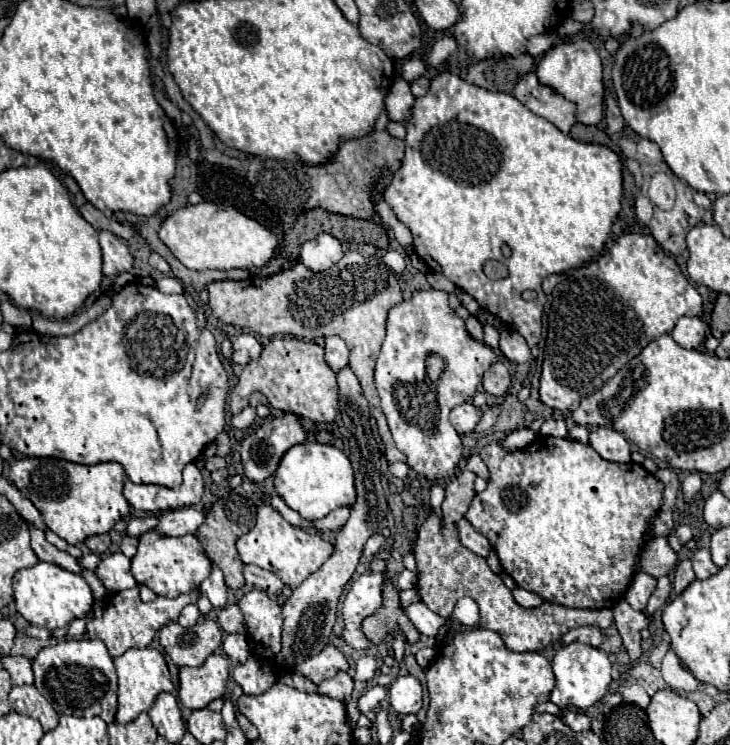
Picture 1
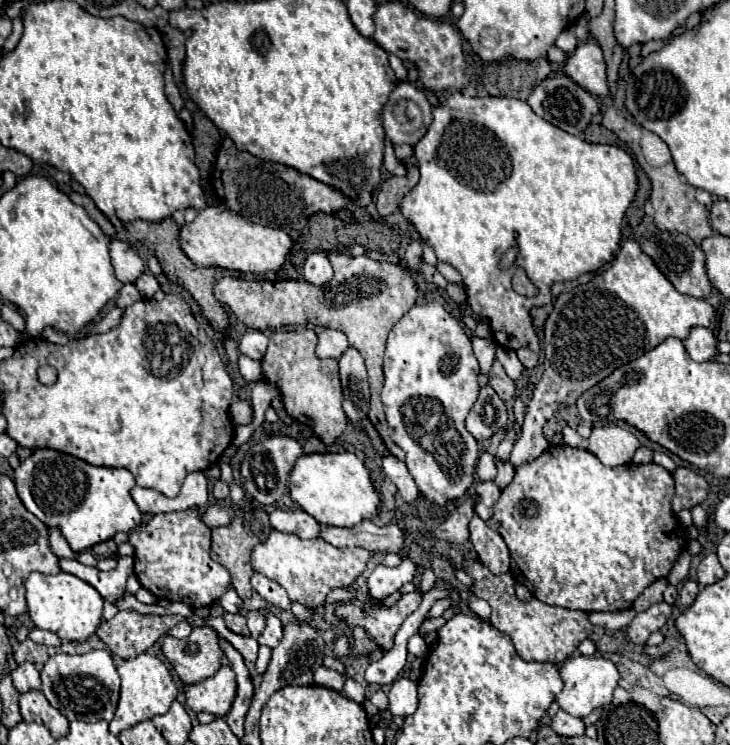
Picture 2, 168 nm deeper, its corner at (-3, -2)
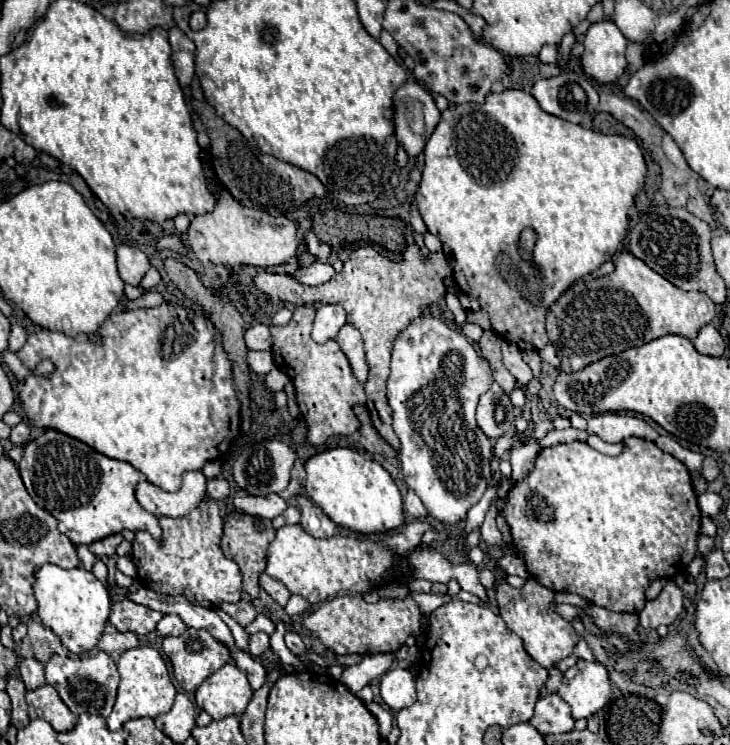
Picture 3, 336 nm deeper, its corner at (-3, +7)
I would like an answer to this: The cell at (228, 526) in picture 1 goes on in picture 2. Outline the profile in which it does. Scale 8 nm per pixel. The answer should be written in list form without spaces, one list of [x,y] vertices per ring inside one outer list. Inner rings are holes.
[[[262,508],[252,510],[252,512],[240,512],[232,520],[232,524],[212,528],[212,560],[216,560],[218,564],[222,564],[222,566],[226,566],[230,570],[232,588],[236,590],[236,594],[242,600],[248,600],[252,596],[250,576],[254,574],[254,568],[250,564],[250,554],[252,554],[256,544],[260,544],[260,542],[264,542],[268,538],[270,532],[272,532],[272,528],[270,528],[270,522],[268,522],[268,514]]]

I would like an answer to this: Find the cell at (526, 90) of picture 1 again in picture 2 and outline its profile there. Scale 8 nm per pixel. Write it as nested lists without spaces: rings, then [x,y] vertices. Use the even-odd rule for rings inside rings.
[[[552,76],[552,78],[546,78],[544,82],[540,82],[534,88],[534,92],[530,94],[528,104],[540,118],[544,118],[546,122],[550,122],[574,136],[582,136],[584,128],[590,124],[594,114],[600,110],[596,98],[592,94],[588,94],[582,86],[572,82],[568,76]]]

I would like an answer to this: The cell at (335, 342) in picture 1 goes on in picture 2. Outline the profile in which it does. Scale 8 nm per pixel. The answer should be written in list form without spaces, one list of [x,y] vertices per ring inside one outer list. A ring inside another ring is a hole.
[[[324,328],[318,334],[318,344],[316,344],[316,354],[320,358],[340,358],[344,354],[344,350],[348,348],[348,340],[346,334],[340,330],[332,330],[332,328]]]

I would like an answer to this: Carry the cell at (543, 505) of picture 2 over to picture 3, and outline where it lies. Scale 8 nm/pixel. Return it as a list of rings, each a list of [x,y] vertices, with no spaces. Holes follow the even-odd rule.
[[[630,437],[624,441],[624,451],[616,457],[604,455],[596,449],[592,449],[588,443],[582,441],[572,441],[572,443],[560,443],[546,447],[538,453],[536,465],[530,471],[530,475],[518,483],[512,485],[512,489],[506,495],[506,507],[502,509],[502,515],[510,527],[512,533],[512,547],[514,553],[526,563],[528,575],[536,579],[540,585],[544,585],[550,591],[570,591],[574,595],[580,595],[588,599],[594,605],[606,607],[610,611],[628,611],[628,613],[638,613],[644,607],[644,591],[652,579],[664,577],[672,579],[674,575],[682,573],[686,565],[696,557],[696,541],[700,535],[700,509],[696,501],[694,487],[690,483],[690,473],[688,469],[674,459],[672,455],[660,451],[652,441],[644,441],[638,437]]]

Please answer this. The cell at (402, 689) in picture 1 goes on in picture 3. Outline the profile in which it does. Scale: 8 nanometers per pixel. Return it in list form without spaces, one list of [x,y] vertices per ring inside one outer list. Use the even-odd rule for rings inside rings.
[[[400,667],[390,669],[382,677],[380,695],[382,695],[382,701],[392,711],[410,707],[416,701],[416,683],[414,683],[412,673],[408,669],[400,669]]]

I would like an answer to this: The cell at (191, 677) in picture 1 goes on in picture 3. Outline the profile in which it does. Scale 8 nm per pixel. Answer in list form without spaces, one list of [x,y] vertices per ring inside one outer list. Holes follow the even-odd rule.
[[[234,663],[220,667],[196,689],[198,707],[204,709],[212,719],[244,713],[250,697],[252,689],[248,679]]]

